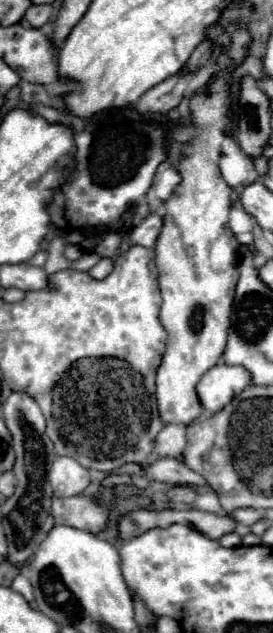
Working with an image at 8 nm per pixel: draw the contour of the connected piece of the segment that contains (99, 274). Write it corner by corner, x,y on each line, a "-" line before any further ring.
102,258
88,274
90,274
92,278
96,278
96,280
102,280
102,278
106,278
110,272
112,272
112,260

